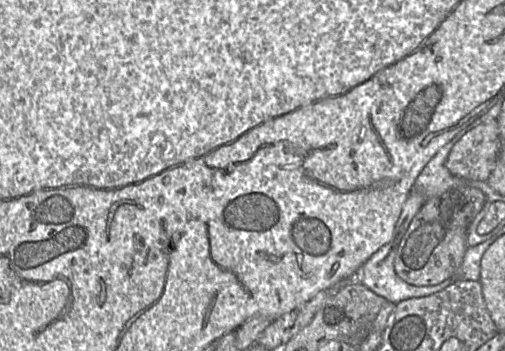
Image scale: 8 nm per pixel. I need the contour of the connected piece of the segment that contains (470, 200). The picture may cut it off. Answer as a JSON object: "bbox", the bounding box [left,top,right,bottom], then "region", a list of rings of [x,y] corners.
{"bbox":[394,186,485,286],"region":[[[455,186],[426,201],[397,247],[394,269],[398,277],[414,286],[438,285],[455,277],[468,248],[468,228],[485,203],[484,193],[470,186]]]}

